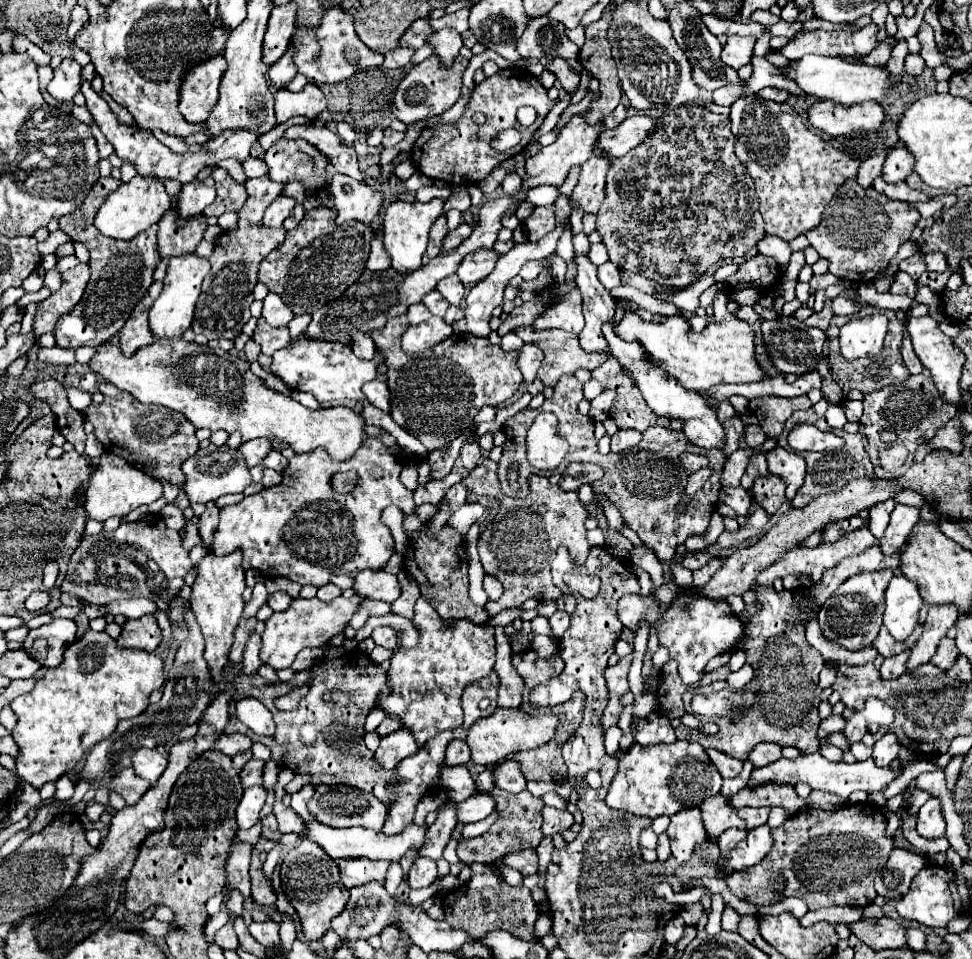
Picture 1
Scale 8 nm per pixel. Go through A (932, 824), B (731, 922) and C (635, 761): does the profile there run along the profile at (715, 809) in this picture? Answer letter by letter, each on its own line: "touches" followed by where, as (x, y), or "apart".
A: apart
B: apart
C: touches (708, 797)

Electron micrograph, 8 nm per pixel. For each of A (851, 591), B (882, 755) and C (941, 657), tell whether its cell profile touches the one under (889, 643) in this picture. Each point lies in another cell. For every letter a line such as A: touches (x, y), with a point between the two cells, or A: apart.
A: touches (877, 634)
B: apart
C: apart

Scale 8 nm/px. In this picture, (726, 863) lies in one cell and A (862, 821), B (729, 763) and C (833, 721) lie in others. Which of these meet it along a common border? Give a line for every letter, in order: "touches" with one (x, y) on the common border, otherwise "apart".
A: touches (758, 861)
B: apart
C: apart

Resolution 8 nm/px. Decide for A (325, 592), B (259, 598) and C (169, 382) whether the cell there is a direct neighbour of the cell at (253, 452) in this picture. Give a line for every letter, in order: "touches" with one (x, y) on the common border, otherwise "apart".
A: apart
B: apart
C: touches (261, 438)

